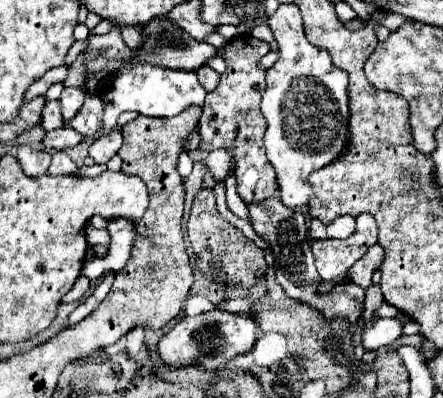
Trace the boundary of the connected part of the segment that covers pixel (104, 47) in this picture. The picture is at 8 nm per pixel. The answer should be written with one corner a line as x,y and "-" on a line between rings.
111,30
103,36
91,36
89,46
85,48
87,56
87,70
101,70
113,58
131,58
133,52
121,38
119,30

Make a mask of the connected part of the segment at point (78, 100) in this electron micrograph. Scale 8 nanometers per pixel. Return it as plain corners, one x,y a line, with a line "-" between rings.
65,88
63,90
63,94
61,94
61,98
59,98
59,102
61,102
61,114
63,114
63,118
69,122
77,112
79,112
79,108
83,106
83,102
85,102
85,90
81,90
81,88

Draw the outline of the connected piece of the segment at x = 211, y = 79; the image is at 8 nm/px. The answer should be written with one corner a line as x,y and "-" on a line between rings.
201,66
201,68
197,70
197,78
199,78
199,84
201,84
207,92
215,90
215,86
217,86
217,82
219,82
219,74
217,74
213,68
209,68
209,66

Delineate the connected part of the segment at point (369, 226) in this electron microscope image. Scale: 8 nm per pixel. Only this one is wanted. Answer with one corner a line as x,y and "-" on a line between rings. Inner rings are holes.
369,214
355,218
355,232
351,238
317,240
312,244
312,253
317,272
323,280
333,280
336,285
347,283
347,270
353,266
369,246
377,244
377,226

